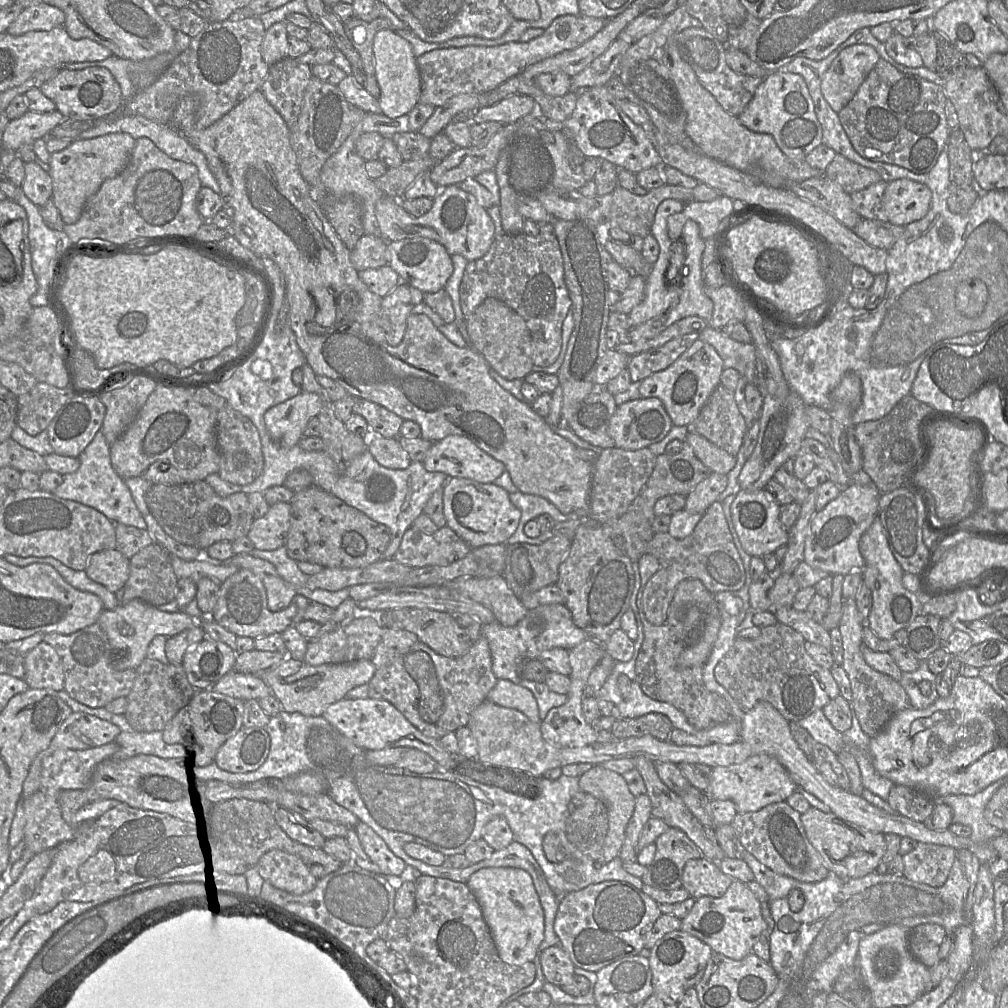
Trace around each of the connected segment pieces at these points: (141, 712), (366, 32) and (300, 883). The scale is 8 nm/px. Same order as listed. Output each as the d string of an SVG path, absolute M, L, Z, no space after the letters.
M145 658L136 669L133 687L126 696L127 708L124 716L135 731L162 732L196 692L197 690L189 683L182 664L163 664L158 660Z
M381 16L368 22L357 17L344 24L344 27L347 37L362 60L366 77L364 89L373 97L379 98L380 88L375 75L373 40L380 30L391 29L391 23L387 18Z
M282 850L266 852L255 867L274 887L295 895L311 891L318 880L302 859Z

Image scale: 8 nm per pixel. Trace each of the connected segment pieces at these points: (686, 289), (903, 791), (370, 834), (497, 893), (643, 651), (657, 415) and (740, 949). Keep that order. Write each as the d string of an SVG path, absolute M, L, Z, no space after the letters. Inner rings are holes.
M666 199L657 207L651 233L659 244L657 261L652 265L650 274L646 277L645 297L628 314L627 333L623 335L625 341L636 342L640 339L649 339L657 336L674 322L688 317L699 316L709 321L713 313L713 302L704 292L704 278L701 266L702 254L705 248L705 240L700 236L699 226L693 220L687 220L683 226L681 237L678 240L670 239L667 232L667 218L684 209L685 203ZM684 250L684 264L675 274L675 280L668 282L667 272L671 265L672 253Z
M894 785L887 802L897 813L917 822L925 822L935 808L935 801L928 795L903 785Z
M359 821L354 827L363 850L385 876L400 875L406 868L404 860L396 856L385 841L367 824Z
M485 868L474 872L466 884L481 907L501 960L508 965L533 962L544 939L544 912L531 876L520 868Z
M684 580L675 589L667 619L662 625L651 624L643 611L639 613L644 640L635 664L637 682L648 697L670 703L681 710L696 729L710 729L730 718L728 702L719 694L705 688L703 666L681 668L677 665L679 656L701 640L705 620L713 612L713 599L714 594L701 581Z
M639 398L617 406L610 419L607 433L614 440L616 448L639 450L663 440L672 426L672 420L660 399Z
M733 880L723 896L695 899L691 911L682 919L680 929L709 945L714 953L741 960L752 952L756 938L768 928L761 905L746 883Z

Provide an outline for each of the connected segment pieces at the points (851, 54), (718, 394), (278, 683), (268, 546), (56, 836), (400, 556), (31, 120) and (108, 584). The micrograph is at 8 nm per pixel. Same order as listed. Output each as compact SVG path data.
M855 44L843 49L833 60L821 80L823 97L838 113L858 91L880 56L868 44Z
M721 384L712 392L698 417L686 427L688 433L699 434L734 456L737 455L747 430L734 391Z
M370 659L319 666L303 664L298 672L288 677L280 677L269 670L256 674L269 686L282 710L289 713L299 712L305 716L321 716L330 704L344 698L349 690L368 684L375 672L376 667Z
M289 502L270 505L268 512L254 519L247 537L260 550L275 550L285 546L291 518Z
M38 790L24 800L24 810L25 826L23 841L25 842L25 849L22 853L22 857L9 867L9 878L12 881L18 879L27 863L36 854L54 848L60 843L69 841L74 837L74 827L63 819L57 796L50 796Z
M446 525L433 533L425 533L411 526L403 535L394 559L413 568L445 566L466 556L470 549Z
M27 111L21 117L9 121L2 132L2 149L17 151L26 143L46 139L65 117L58 111L39 113Z
M116 548L103 550L89 558L85 571L90 579L116 593L129 578L130 559Z

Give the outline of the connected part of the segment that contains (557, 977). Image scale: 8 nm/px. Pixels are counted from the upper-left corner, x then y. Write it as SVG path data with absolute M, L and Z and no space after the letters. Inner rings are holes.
M556 945L544 949L540 962L546 982L559 987L571 983L575 966L561 946Z

